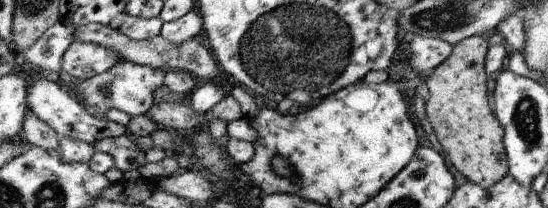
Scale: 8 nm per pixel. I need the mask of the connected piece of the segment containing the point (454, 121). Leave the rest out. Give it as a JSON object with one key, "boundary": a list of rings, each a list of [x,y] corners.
{"boundary":[[[469,36],[457,42],[452,54],[426,79],[430,98],[425,103],[427,121],[447,153],[451,165],[469,182],[488,188],[508,174],[508,156],[503,149],[503,129],[487,103],[487,41]]]}

